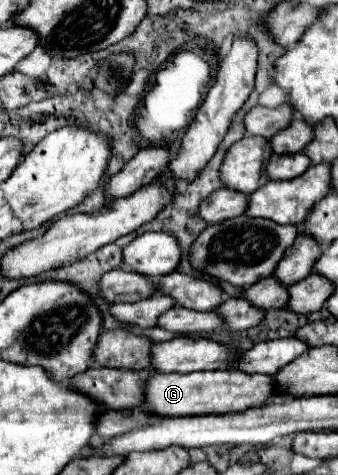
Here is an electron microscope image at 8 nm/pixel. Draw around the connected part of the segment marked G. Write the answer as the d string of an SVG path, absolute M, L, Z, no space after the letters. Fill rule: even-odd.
M213 370L189 374L155 374L145 382L147 408L159 416L199 416L243 412L265 406L277 394L275 378L269 374L247 374L241 370Z

